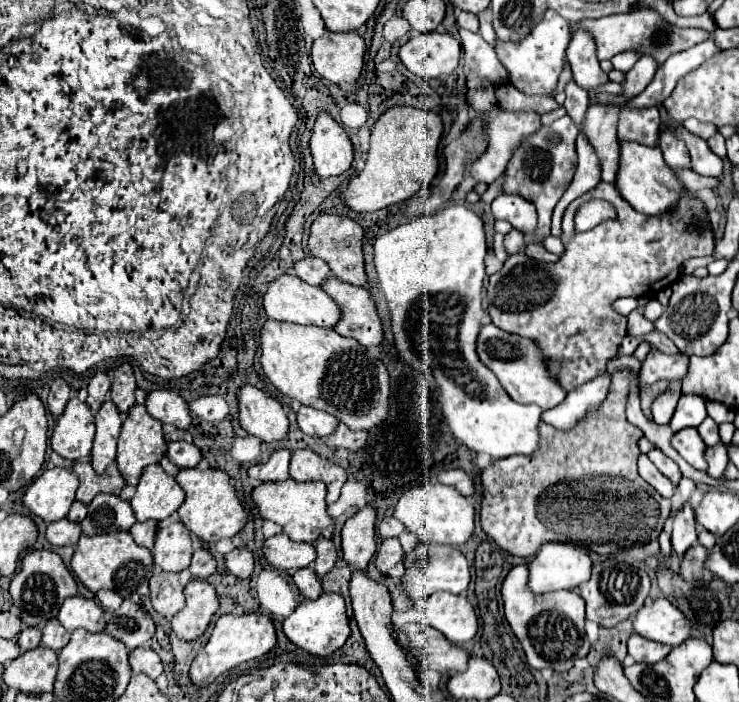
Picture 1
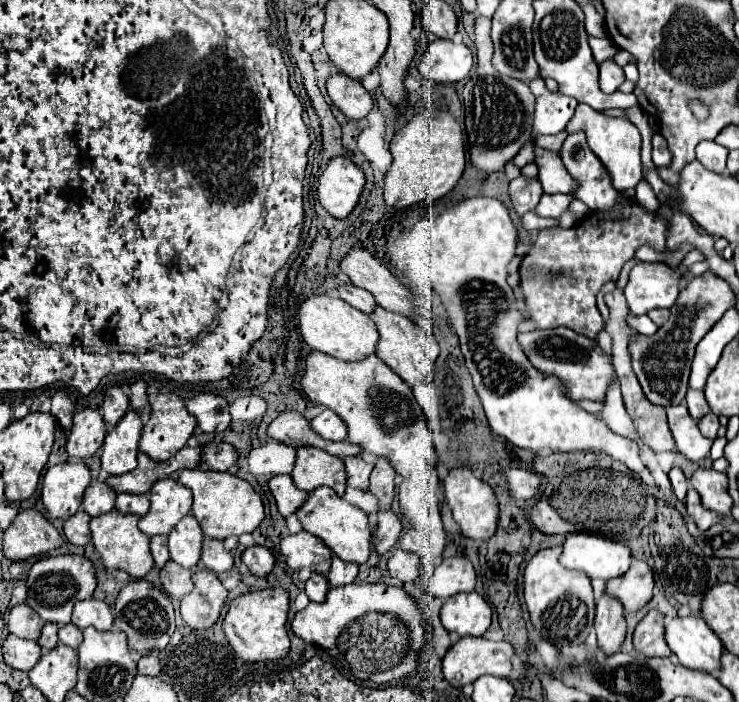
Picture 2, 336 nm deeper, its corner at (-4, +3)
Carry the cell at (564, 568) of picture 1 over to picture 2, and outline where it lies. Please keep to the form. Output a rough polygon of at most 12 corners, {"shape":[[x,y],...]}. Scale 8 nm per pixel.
{"shape":[[570,534],[560,564],[610,580],[630,566],[626,544]]}

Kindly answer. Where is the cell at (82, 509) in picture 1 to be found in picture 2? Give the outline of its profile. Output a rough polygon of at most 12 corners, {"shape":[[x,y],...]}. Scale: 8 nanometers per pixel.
{"shape":[[106,484],[86,488],[82,510],[90,516],[114,508],[114,492]]}

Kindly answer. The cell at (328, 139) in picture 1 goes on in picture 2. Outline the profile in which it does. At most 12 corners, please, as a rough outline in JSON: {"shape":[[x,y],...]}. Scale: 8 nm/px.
{"shape":[[332,156],[318,180],[318,200],[346,218],[364,188],[364,172]]}

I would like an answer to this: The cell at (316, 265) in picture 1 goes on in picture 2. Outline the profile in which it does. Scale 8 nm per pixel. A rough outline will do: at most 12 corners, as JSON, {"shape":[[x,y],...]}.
{"shape":[[340,284],[336,294],[350,306],[370,314],[374,296],[354,284]]}

